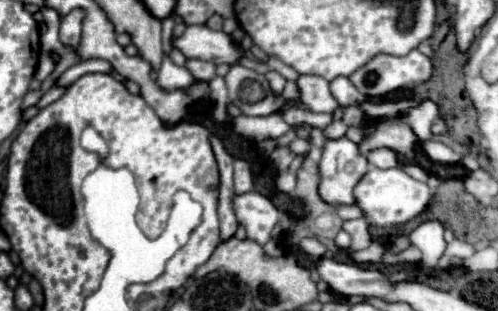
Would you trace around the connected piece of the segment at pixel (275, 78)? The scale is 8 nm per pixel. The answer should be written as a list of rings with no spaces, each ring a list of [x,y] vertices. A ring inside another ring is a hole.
[[[270,70],[270,72],[266,72],[264,76],[266,76],[266,80],[270,82],[270,88],[272,88],[272,92],[274,92],[274,94],[280,94],[280,92],[284,90],[284,84],[286,84],[286,80],[284,80],[284,76],[282,76],[280,72],[274,72],[274,70]]]

